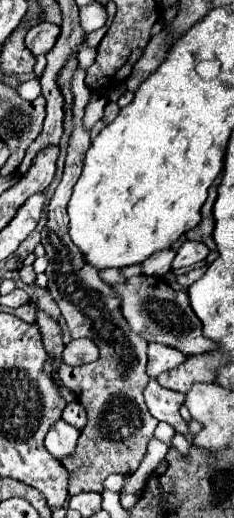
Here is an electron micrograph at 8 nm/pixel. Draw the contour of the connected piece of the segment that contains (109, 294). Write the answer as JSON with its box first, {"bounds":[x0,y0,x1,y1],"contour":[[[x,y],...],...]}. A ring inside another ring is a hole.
{"bounds":[42,69,158,495],"contour":[[[76,69],[72,79],[72,91],[74,91],[74,119],[76,127],[70,137],[64,175],[48,203],[48,223],[42,229],[42,245],[46,247],[46,255],[50,259],[46,275],[48,275],[48,291],[52,293],[54,301],[58,303],[68,329],[70,331],[84,331],[86,337],[96,341],[100,347],[100,357],[88,365],[70,367],[66,363],[60,363],[58,377],[66,387],[72,387],[78,401],[86,405],[88,423],[80,433],[78,447],[74,455],[68,455],[66,459],[60,459],[62,465],[66,465],[72,471],[68,495],[78,495],[82,491],[102,491],[102,481],[112,473],[124,473],[132,475],[148,447],[148,441],[154,437],[154,429],[158,425],[158,419],[154,419],[148,413],[148,407],[142,397],[142,389],[148,383],[146,375],[146,339],[142,339],[138,333],[130,331],[130,325],[120,313],[120,297],[118,293],[106,285],[96,267],[90,267],[82,259],[82,251],[70,243],[68,233],[68,219],[66,219],[66,205],[70,201],[72,185],[78,181],[84,155],[90,147],[90,133],[82,127],[82,115],[84,107],[90,97],[90,89],[84,83],[84,71]]]}

